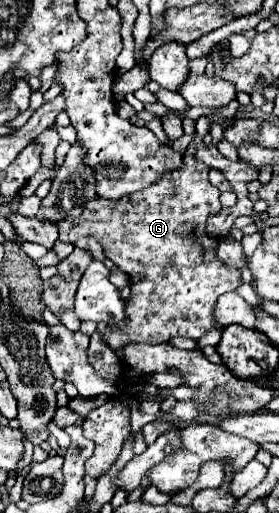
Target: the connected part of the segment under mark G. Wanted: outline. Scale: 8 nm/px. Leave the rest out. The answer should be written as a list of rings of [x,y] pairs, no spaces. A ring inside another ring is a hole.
[[[199,118],[195,122],[195,132],[197,136],[193,138],[189,150],[183,154],[183,164],[179,170],[173,174],[167,174],[159,178],[155,184],[121,196],[117,200],[107,200],[107,198],[93,198],[87,202],[85,210],[81,216],[69,220],[63,220],[57,224],[59,228],[59,240],[67,244],[75,244],[79,236],[93,236],[101,248],[103,254],[115,262],[117,268],[121,268],[131,282],[131,296],[127,300],[127,318],[123,330],[113,330],[105,328],[105,342],[113,348],[119,350],[127,342],[147,342],[147,344],[163,344],[169,342],[173,336],[183,336],[183,338],[201,338],[207,330],[215,328],[215,322],[211,320],[217,298],[229,290],[235,290],[241,286],[241,270],[227,266],[223,260],[217,256],[217,238],[211,238],[205,230],[207,218],[211,214],[217,214],[221,210],[219,204],[219,190],[209,182],[207,174],[209,168],[205,164],[199,164],[195,160],[195,148],[199,142],[203,142],[203,136],[207,134],[209,124],[207,118]]]

